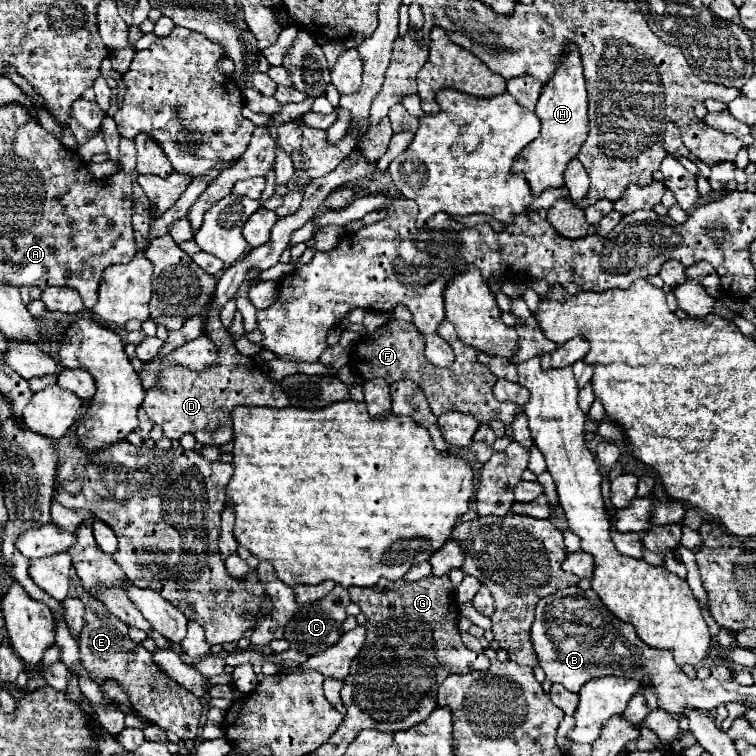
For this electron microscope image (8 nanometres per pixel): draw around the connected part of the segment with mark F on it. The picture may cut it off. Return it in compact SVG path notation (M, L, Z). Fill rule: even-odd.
M390 320L386 326L378 328L374 336L360 338L352 350L350 364L364 380L384 378L388 384L402 380L402 378L414 380L424 390L430 410L436 416L458 410L458 412L474 414L480 424L486 424L492 418L498 418L504 424L510 424L512 414L516 414L516 410L522 410L522 406L516 406L512 402L498 402L494 398L492 394L492 382L496 382L494 374L476 360L476 350L472 346L460 342L454 326L448 320L440 324L438 334L452 346L456 354L456 360L450 368L438 368L426 360L424 340L420 338L420 332L416 330L412 322L404 322L404 320Z

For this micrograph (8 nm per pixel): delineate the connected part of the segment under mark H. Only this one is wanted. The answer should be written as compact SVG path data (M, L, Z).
M570 46L562 64L556 68L552 80L542 88L540 100L536 104L536 116L542 122L540 136L530 142L514 160L512 172L522 172L530 184L532 198L538 198L546 188L562 188L564 172L572 158L578 156L586 136L588 136L588 94L586 80L582 76L580 52L576 46Z

